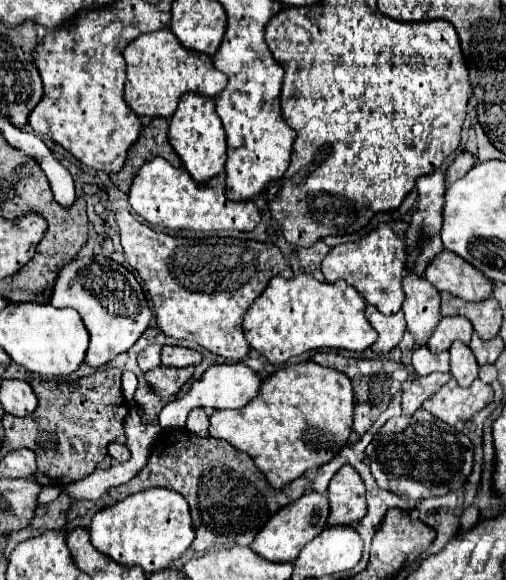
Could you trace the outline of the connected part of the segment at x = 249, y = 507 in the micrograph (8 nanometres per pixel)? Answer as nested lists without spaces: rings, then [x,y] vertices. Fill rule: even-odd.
[[[185,428],[161,430],[159,438],[153,444],[147,466],[127,484],[111,488],[109,496],[113,500],[125,500],[135,492],[153,486],[175,490],[189,502],[195,528],[191,550],[195,552],[249,546],[265,522],[281,506],[291,502],[285,492],[273,490],[263,480],[255,464],[249,462],[249,454],[233,448],[229,442],[195,436]]]

